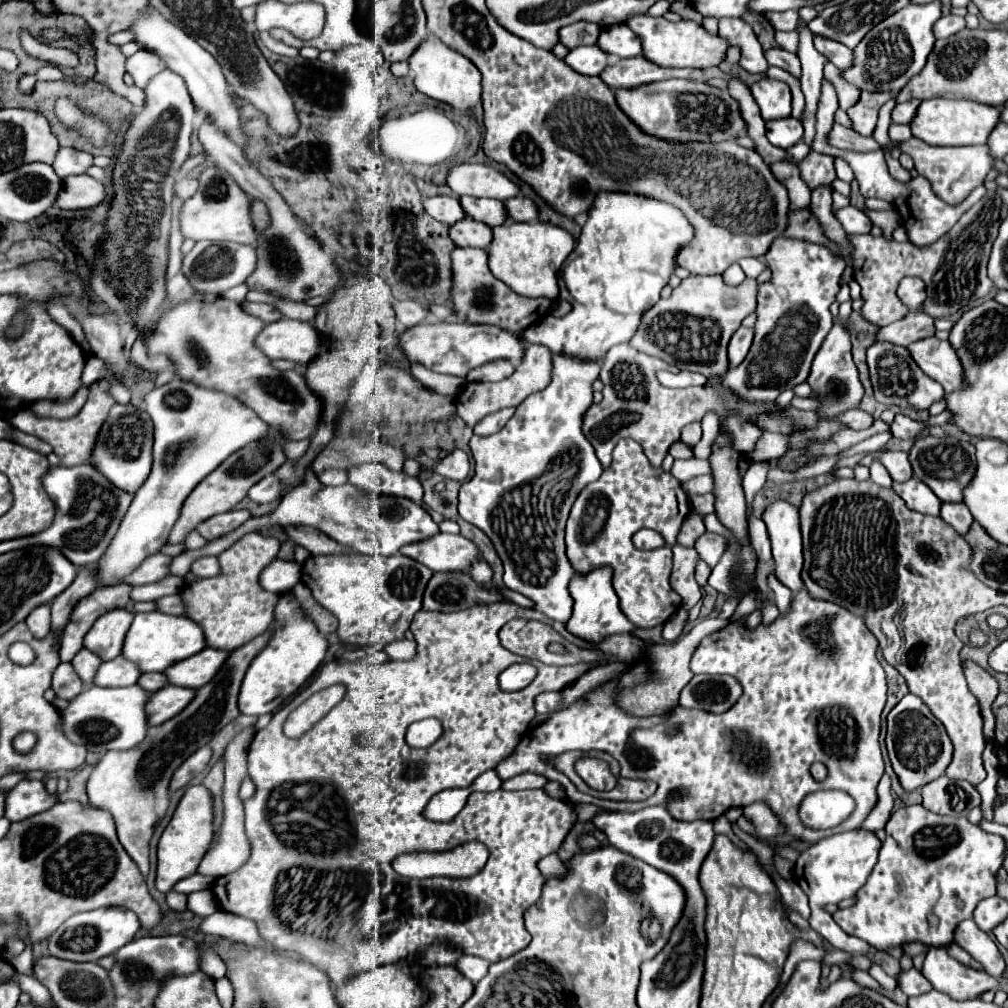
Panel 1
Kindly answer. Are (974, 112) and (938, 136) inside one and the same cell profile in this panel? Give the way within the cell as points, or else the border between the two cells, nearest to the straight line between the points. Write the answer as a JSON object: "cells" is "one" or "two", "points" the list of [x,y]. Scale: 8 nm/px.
{"cells":"one","points":[[958,123]]}

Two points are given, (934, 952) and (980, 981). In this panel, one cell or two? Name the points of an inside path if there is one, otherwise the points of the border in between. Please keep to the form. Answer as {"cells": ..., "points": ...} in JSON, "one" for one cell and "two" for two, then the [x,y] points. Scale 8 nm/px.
{"cells":"one","points":[[935,971],[972,981]]}

